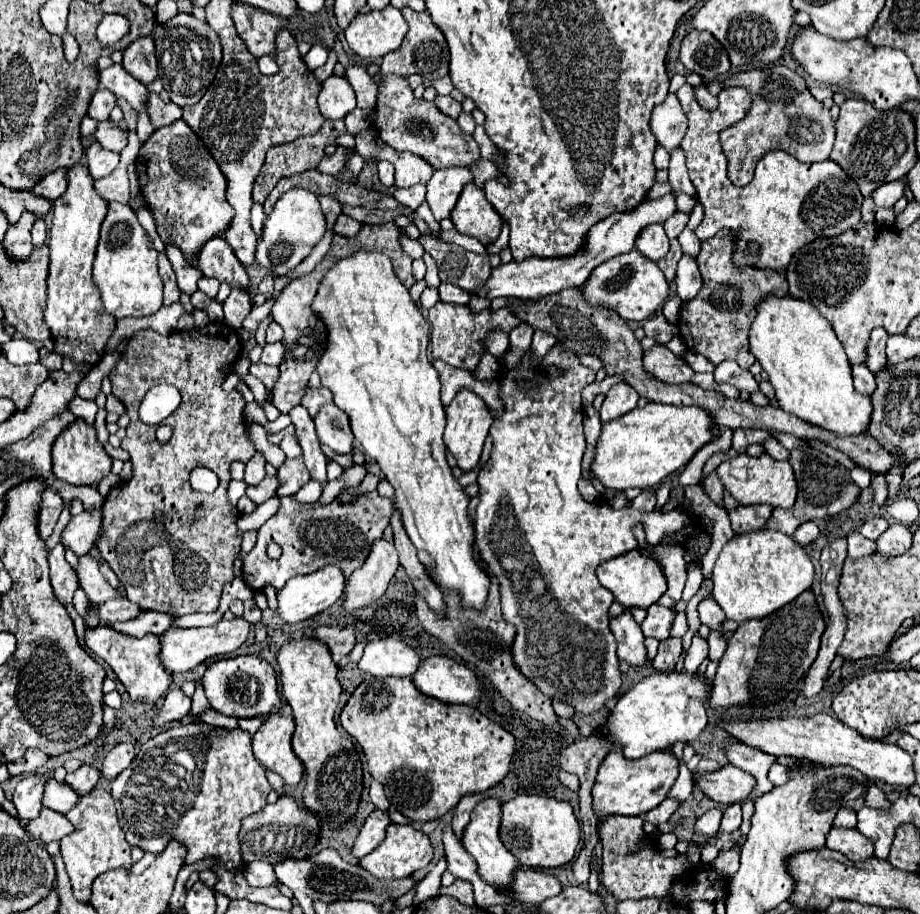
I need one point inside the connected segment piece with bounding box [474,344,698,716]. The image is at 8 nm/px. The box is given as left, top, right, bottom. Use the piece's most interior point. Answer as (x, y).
(541, 540)

